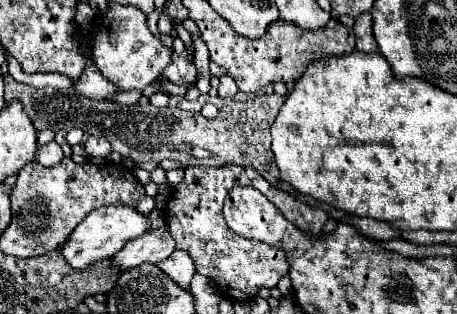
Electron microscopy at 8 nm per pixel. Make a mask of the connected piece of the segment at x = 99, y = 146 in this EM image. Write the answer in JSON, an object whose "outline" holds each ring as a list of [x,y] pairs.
{"outline":[[[90,136],[84,144],[84,150],[90,154],[90,156],[100,156],[100,158],[106,158],[110,152],[112,152],[112,146],[106,142],[106,138],[100,138],[100,136]]]}

